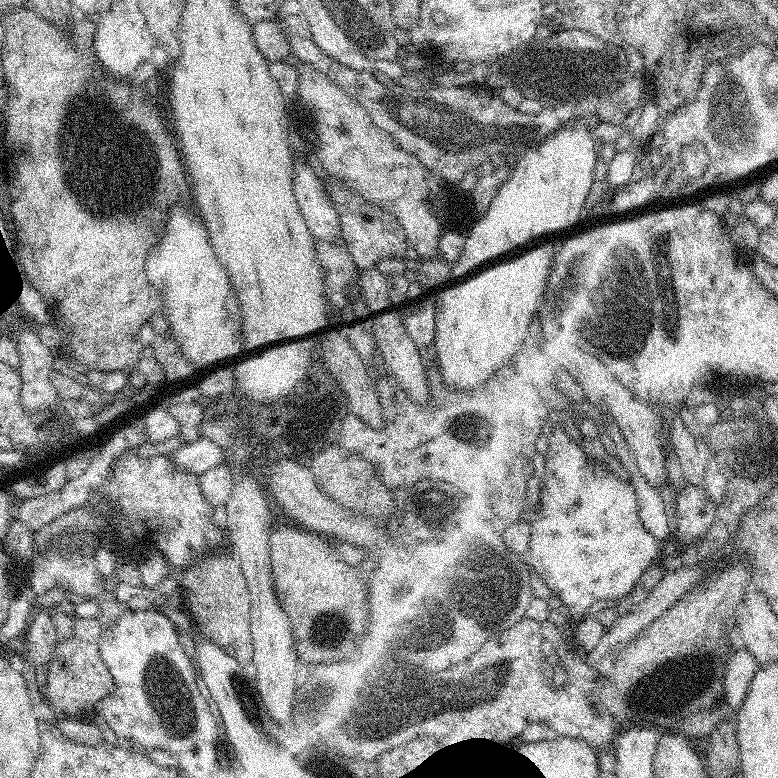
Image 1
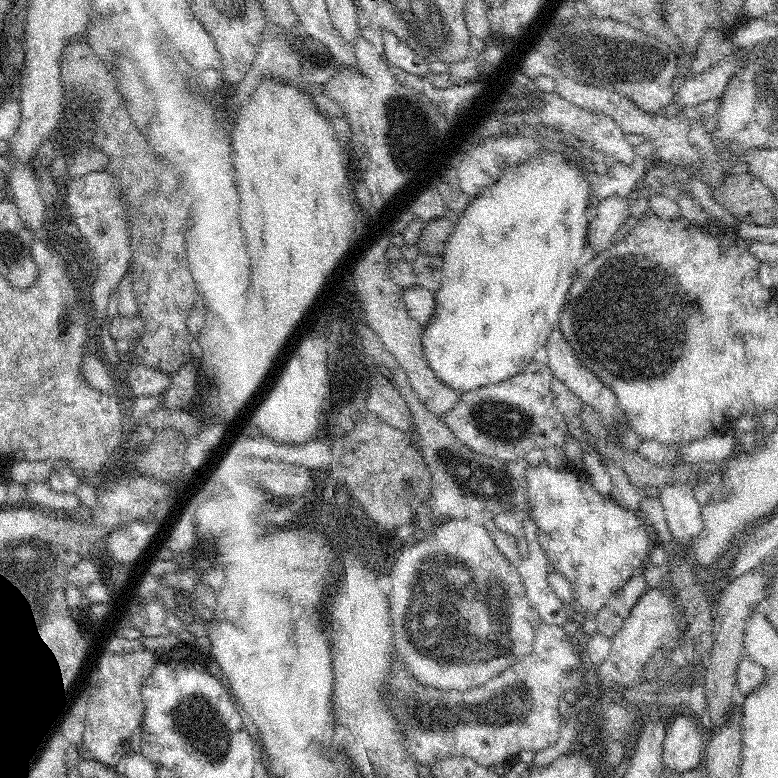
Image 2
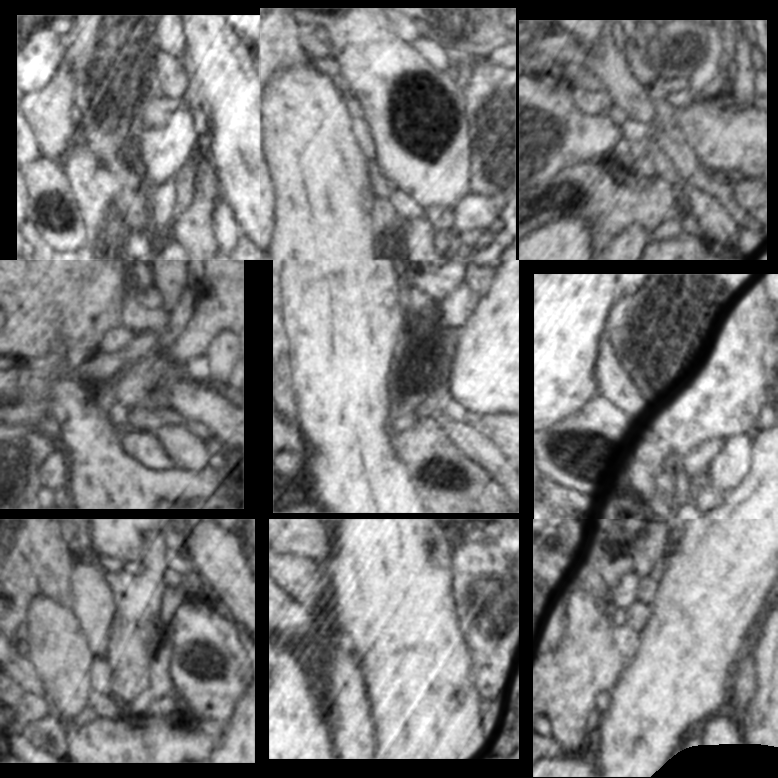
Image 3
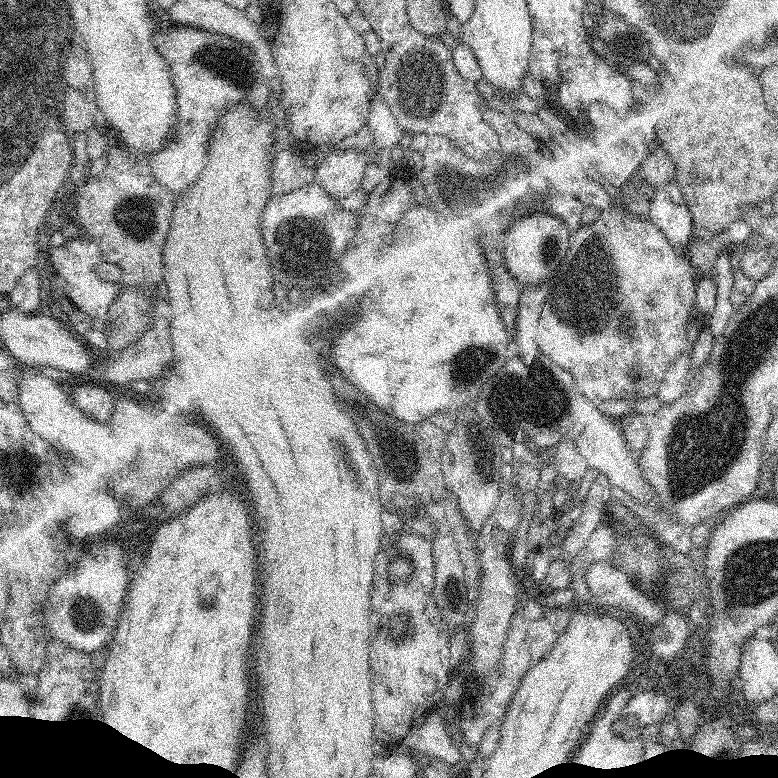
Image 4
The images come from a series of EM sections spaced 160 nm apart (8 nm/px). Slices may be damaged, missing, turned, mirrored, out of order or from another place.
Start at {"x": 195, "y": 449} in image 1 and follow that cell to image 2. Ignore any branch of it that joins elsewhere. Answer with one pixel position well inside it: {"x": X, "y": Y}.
{"x": 220, "y": 514}

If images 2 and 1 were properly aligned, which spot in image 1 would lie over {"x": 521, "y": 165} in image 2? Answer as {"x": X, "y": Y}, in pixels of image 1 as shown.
{"x": 513, "y": 202}

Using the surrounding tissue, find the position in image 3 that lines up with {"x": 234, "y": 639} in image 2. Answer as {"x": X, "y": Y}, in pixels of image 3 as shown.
{"x": 246, "y": 581}

